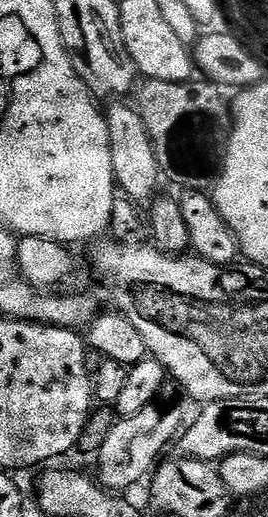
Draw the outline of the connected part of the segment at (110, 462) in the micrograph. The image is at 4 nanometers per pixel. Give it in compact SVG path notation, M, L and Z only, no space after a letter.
M155 404L137 412L137 416L119 418L116 423L116 426L104 436L103 447L99 450L98 481L108 491L127 492L123 490L137 485L143 477L146 479L156 469L157 463L164 457L163 449L170 442L172 445L176 441L181 425L179 426L177 411L158 410L158 405Z

